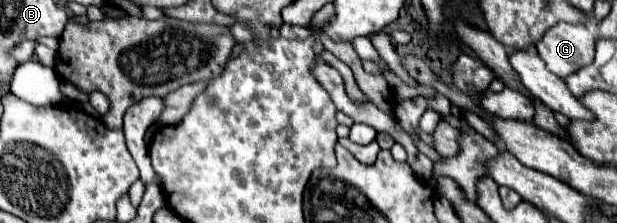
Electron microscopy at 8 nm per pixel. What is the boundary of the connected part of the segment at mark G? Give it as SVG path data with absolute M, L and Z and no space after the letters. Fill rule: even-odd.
M554 24L536 44L538 56L558 78L588 66L594 60L594 36L584 24Z

